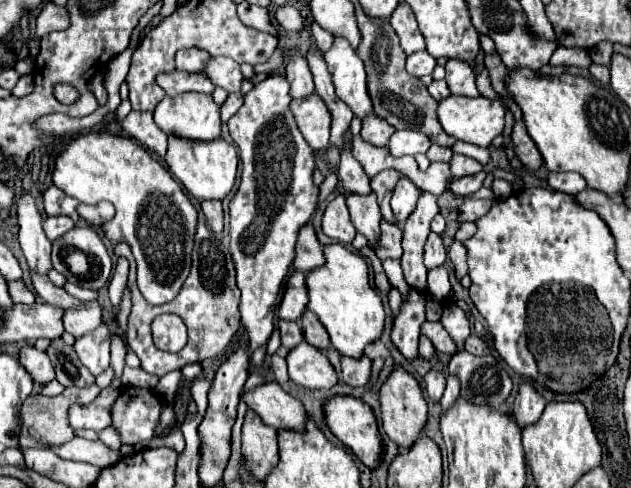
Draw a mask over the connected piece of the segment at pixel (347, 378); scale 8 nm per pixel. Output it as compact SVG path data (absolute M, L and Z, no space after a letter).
M362 356L360 360L354 358L342 358L342 382L352 388L364 388L370 380L370 368L372 362L368 356Z

